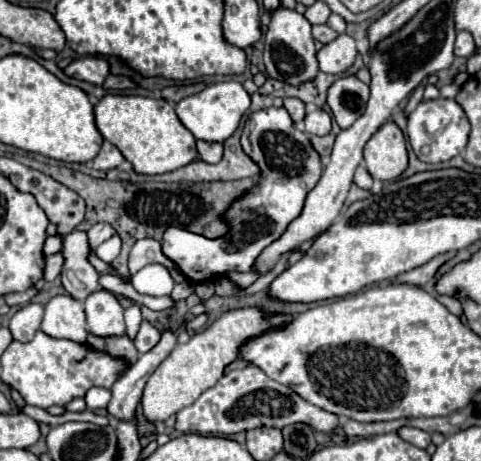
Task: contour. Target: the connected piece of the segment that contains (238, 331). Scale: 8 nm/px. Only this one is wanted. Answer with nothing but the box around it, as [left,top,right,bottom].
[141,307,287,423]

